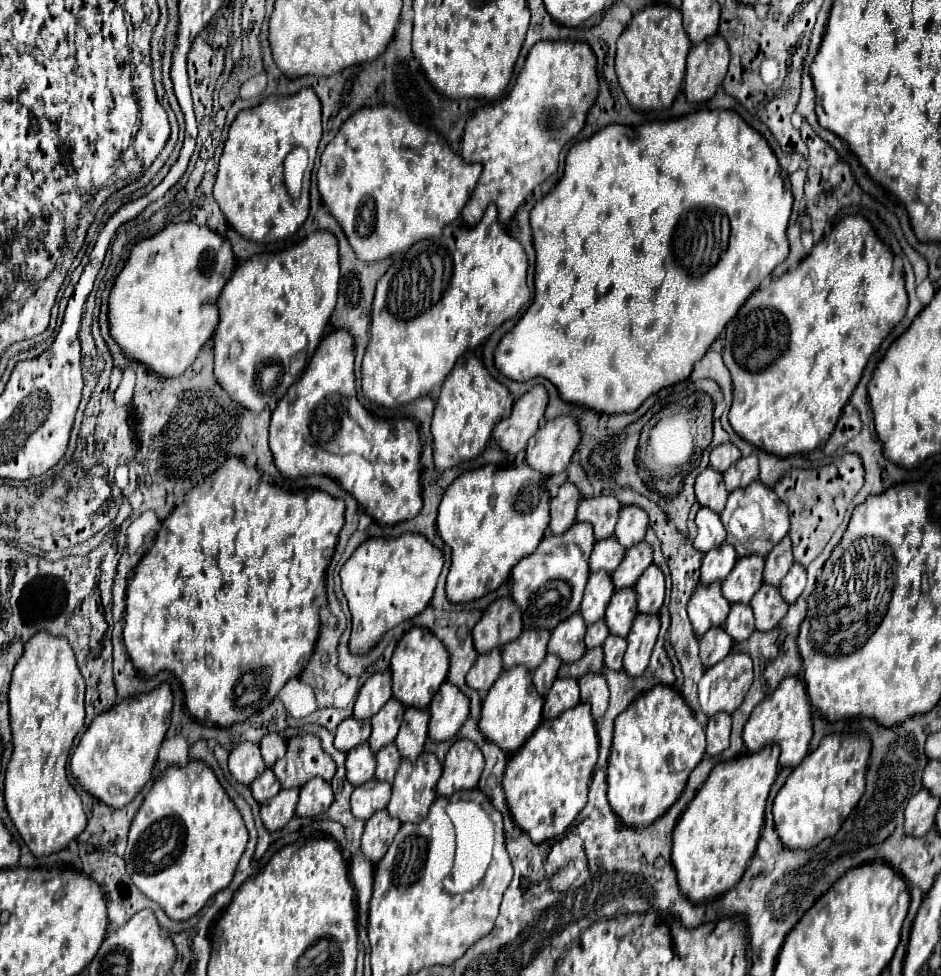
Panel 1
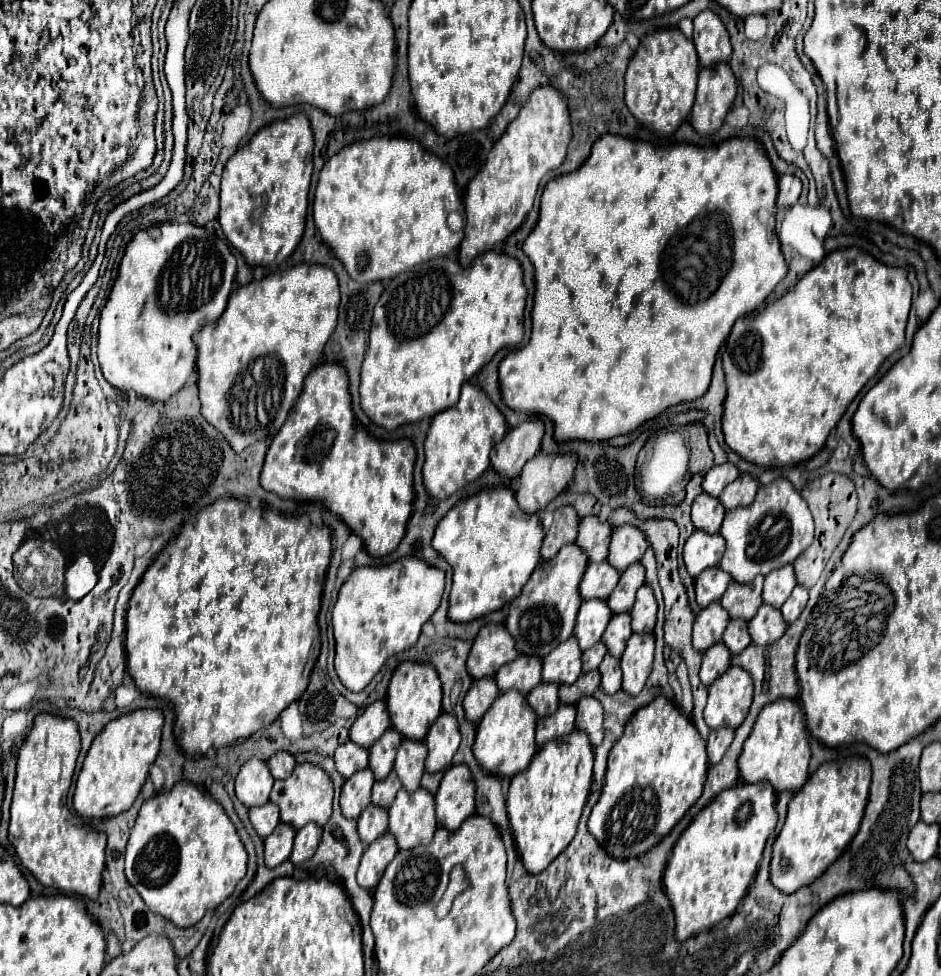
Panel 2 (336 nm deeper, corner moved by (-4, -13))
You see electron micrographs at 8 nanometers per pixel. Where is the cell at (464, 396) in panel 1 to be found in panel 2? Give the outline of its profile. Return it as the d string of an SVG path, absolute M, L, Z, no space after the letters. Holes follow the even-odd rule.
M465 384L459 402L451 410L433 416L425 438L423 484L431 498L445 500L459 488L471 484L489 468L489 454L493 446L505 436L507 422L487 394L473 384Z

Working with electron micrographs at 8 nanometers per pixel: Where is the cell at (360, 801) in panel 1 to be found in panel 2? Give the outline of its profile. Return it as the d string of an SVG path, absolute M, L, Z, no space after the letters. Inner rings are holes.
M369 804L357 820L357 832L361 842L365 844L371 844L379 836L383 836L387 832L387 810Z

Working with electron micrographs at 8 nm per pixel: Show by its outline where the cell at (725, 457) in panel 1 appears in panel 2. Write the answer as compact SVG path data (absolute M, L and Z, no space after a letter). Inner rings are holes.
M725 462L725 464L721 464L721 466L713 466L713 468L703 476L701 486L703 486L703 490L705 490L709 496L717 498L717 496L723 492L723 488L725 488L727 484L731 484L737 476L739 476L739 470L737 470L731 462Z

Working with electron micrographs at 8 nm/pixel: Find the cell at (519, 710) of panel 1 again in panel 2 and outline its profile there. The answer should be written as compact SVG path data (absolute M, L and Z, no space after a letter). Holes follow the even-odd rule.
M517 690L503 692L489 706L487 714L483 716L477 728L477 738L473 744L473 754L477 762L483 766L485 772L497 774L501 778L511 778L519 774L529 766L533 754L537 752L535 726L537 726L537 718L535 714L531 714L531 706L527 706L527 698Z

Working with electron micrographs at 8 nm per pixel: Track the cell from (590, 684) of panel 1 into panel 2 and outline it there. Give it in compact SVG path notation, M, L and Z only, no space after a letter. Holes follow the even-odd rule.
M587 696L587 698L581 698L575 708L577 708L575 728L585 732L593 746L599 746L603 742L603 734L605 734L603 706L593 696Z

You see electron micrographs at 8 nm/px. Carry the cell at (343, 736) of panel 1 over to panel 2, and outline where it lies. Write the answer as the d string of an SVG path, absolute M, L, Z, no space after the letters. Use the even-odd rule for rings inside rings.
M347 742L343 746L339 746L335 750L335 764L337 764L337 770L343 778L351 778L355 772L367 768L369 764L369 752L367 748L361 748L353 742Z

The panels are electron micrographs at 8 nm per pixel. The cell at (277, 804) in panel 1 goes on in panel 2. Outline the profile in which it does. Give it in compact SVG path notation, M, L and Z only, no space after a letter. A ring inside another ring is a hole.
M279 824L273 830L273 834L265 838L265 866L267 868L275 868L289 858L291 848L293 848L293 836L295 836L295 830L291 830L291 826Z

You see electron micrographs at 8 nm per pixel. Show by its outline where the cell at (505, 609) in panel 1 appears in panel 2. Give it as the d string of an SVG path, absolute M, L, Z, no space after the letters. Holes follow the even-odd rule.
M485 624L475 636L467 658L467 672L471 678L489 678L503 664L517 658L515 642L503 624Z

